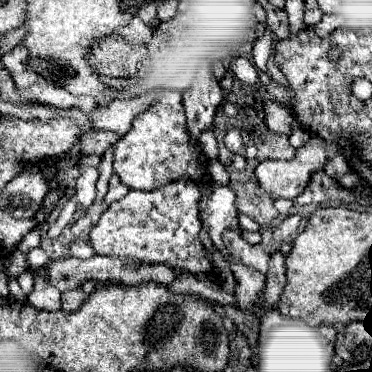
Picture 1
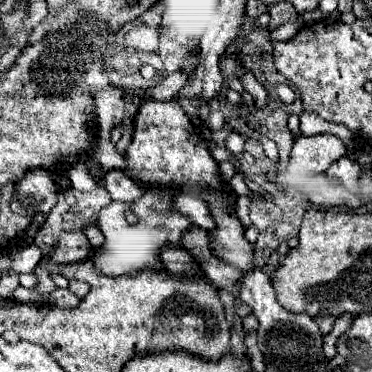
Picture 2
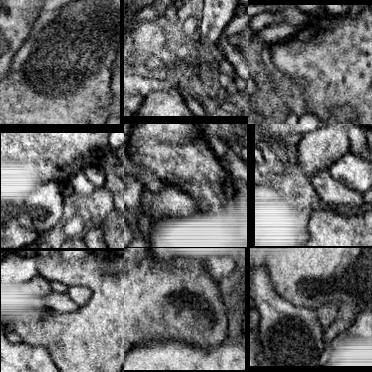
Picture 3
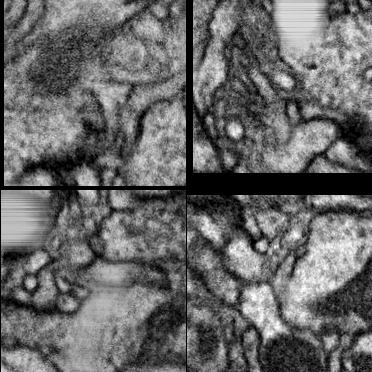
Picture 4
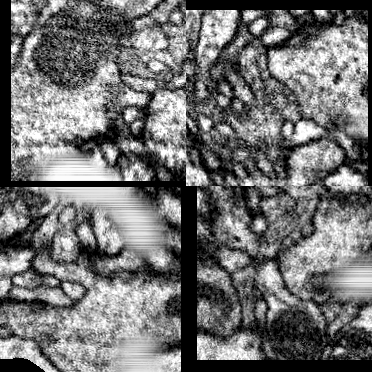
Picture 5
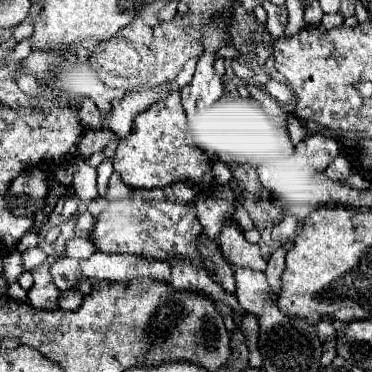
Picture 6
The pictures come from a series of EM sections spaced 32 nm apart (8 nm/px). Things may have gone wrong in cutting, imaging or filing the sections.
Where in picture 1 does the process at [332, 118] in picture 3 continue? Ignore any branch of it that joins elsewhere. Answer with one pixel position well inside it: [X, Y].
[280, 179]

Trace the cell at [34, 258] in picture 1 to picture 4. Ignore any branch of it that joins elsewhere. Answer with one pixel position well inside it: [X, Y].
[33, 263]

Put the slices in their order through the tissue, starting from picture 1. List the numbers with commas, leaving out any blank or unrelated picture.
1, 6, 4, 2, 5, 3

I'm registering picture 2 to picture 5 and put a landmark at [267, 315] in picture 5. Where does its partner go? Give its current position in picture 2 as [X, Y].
[258, 331]

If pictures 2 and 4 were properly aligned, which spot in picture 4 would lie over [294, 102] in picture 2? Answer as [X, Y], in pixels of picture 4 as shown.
[294, 89]

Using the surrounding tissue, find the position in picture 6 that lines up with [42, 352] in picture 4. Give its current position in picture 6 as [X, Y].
[45, 349]

